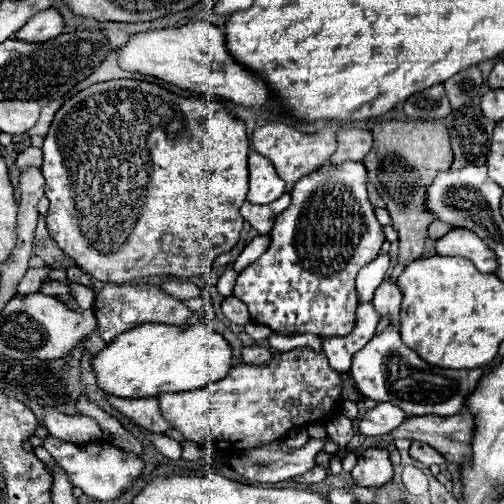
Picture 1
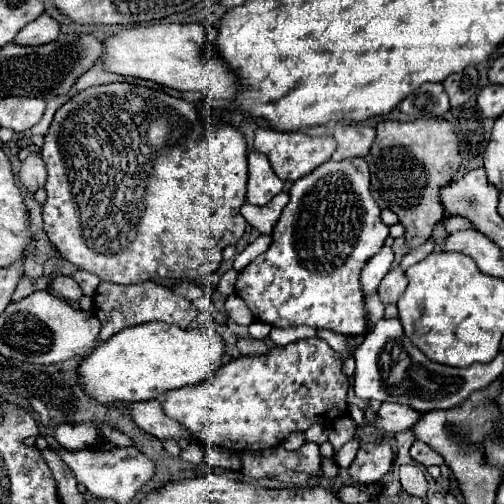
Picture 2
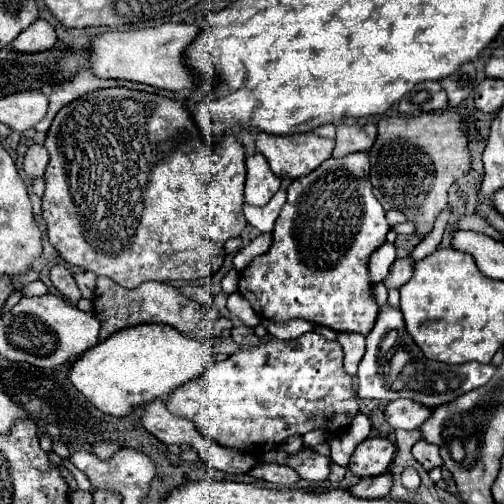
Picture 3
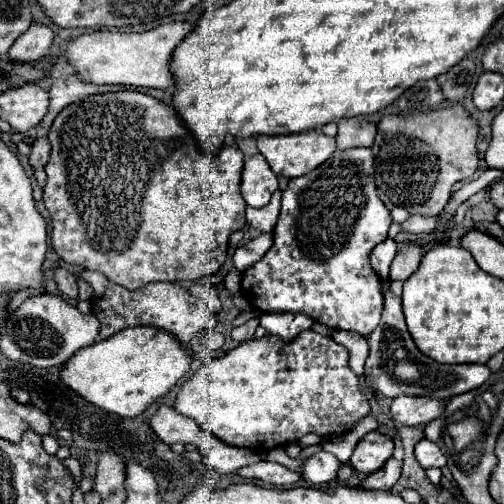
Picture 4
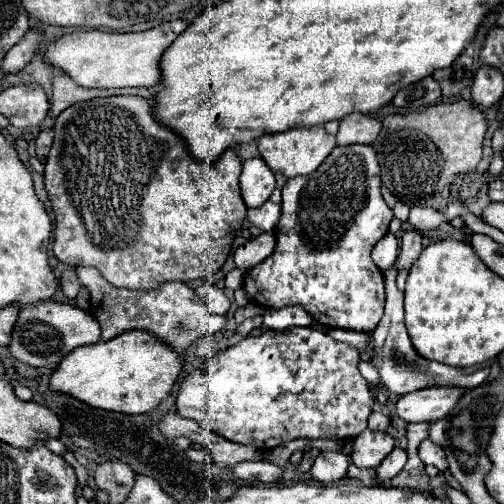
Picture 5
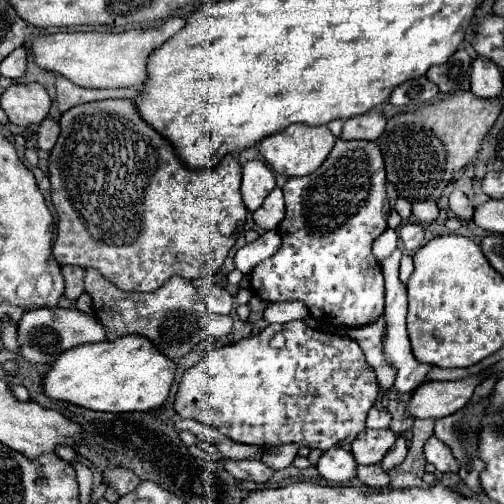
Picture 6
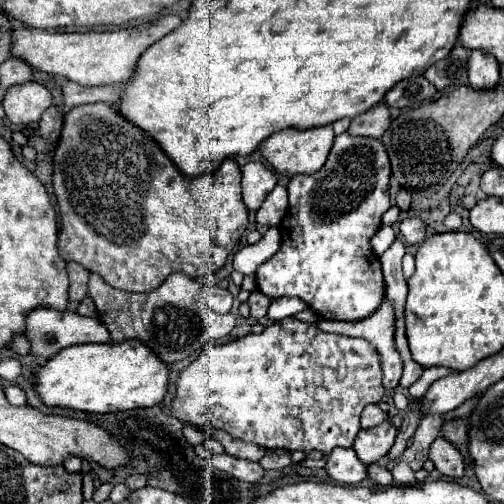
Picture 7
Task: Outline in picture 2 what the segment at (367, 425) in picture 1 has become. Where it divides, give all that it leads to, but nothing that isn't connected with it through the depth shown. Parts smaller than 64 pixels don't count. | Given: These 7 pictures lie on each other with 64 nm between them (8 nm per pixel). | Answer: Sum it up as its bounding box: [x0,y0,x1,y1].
[368,404,420,434]

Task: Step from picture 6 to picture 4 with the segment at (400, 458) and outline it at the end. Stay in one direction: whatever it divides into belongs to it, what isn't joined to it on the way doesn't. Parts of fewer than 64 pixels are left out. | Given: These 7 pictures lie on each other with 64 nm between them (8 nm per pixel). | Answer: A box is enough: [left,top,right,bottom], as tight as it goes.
[360,458,402,492]

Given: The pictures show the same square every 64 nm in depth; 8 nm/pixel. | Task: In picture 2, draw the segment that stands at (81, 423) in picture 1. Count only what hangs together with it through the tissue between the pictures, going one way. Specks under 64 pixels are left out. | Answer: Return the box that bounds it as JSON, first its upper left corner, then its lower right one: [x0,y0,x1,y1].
[54,422,100,448]

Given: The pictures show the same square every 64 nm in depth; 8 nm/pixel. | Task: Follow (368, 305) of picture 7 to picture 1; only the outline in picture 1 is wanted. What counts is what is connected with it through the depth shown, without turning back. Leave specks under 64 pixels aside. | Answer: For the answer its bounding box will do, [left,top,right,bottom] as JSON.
[234,162,384,338]

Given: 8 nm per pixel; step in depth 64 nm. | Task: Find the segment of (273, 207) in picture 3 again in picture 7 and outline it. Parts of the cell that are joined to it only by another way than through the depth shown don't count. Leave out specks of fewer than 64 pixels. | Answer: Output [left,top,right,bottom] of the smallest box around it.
[256,186,288,228]

